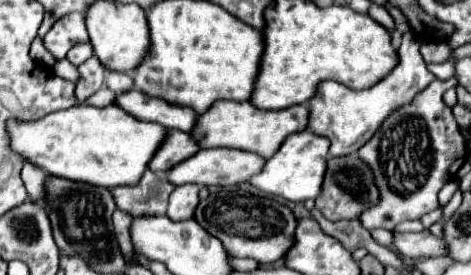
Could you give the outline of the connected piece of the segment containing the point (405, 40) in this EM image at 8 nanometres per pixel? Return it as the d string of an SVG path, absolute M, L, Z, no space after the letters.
M414 32L402 36L398 54L400 64L390 72L390 76L386 76L370 88L352 90L336 80L326 80L320 84L318 94L310 100L308 130L312 130L318 136L330 138L332 156L346 156L360 150L394 110L408 106L414 100L414 96L434 80L434 74L430 74L424 58L420 56L420 38L414 38Z

